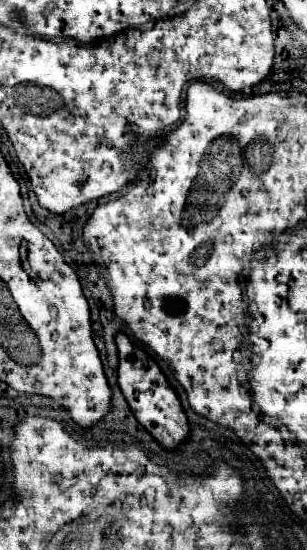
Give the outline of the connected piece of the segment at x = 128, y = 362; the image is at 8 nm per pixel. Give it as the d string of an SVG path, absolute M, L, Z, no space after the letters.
M118 355L118 385L136 415L136 419L152 433L152 437L166 449L178 447L190 433L186 413L178 401L178 395L168 385L158 363L150 355Z

